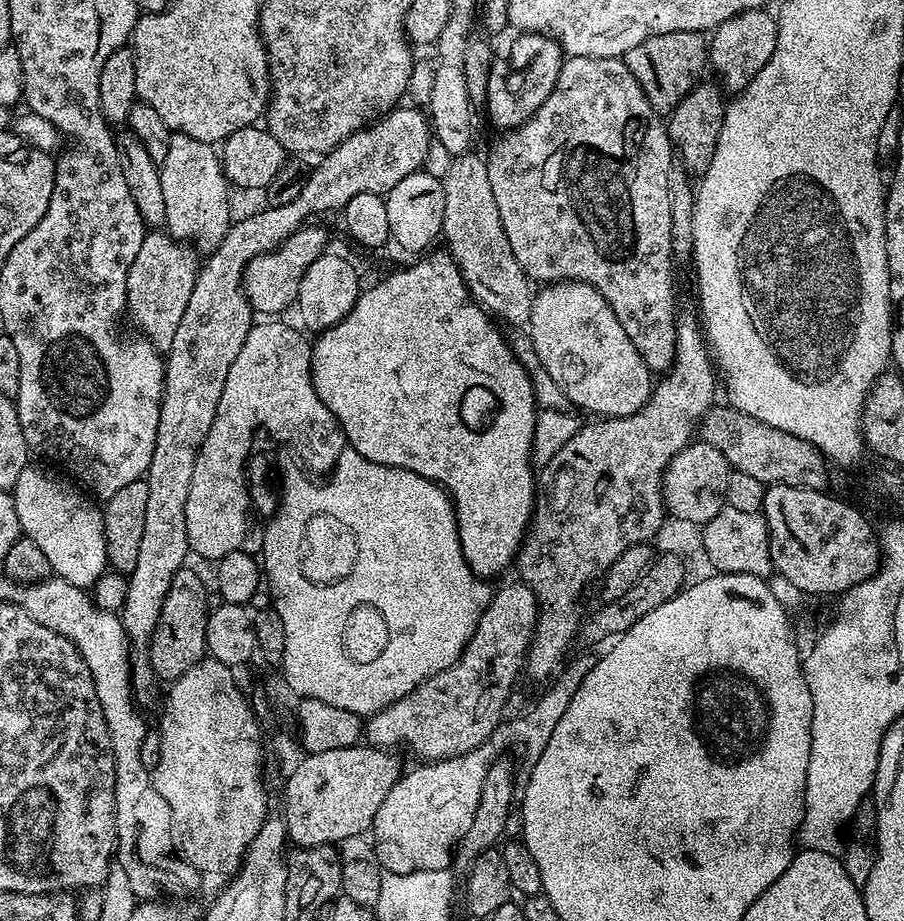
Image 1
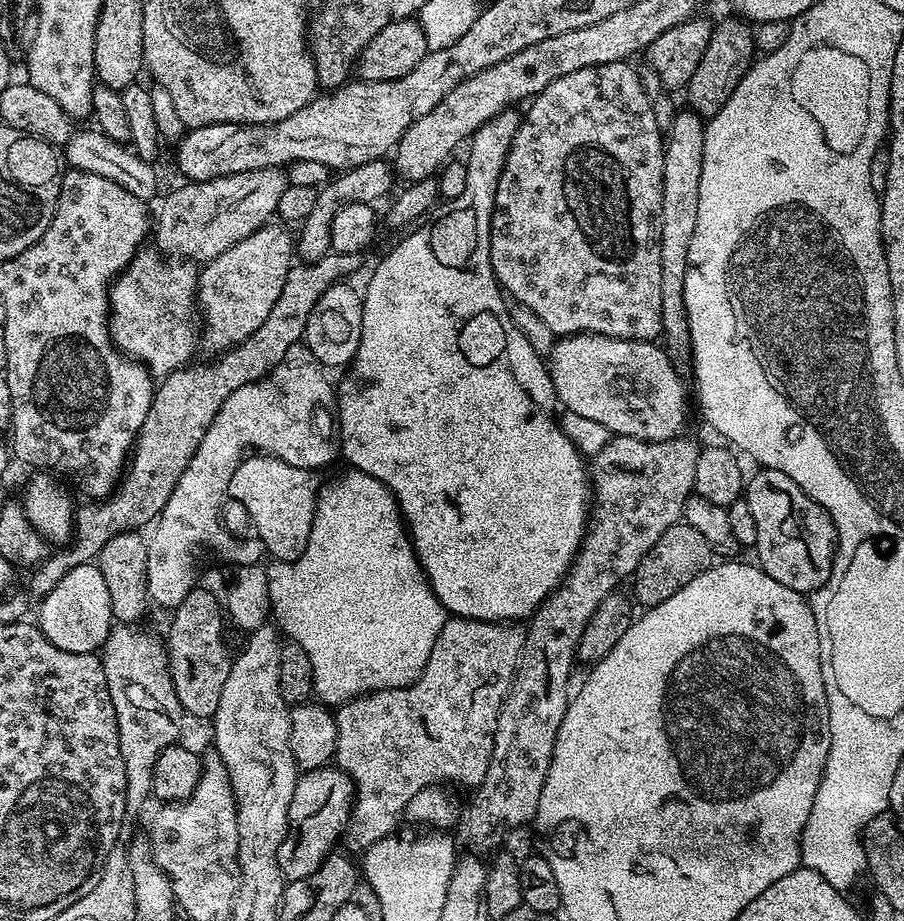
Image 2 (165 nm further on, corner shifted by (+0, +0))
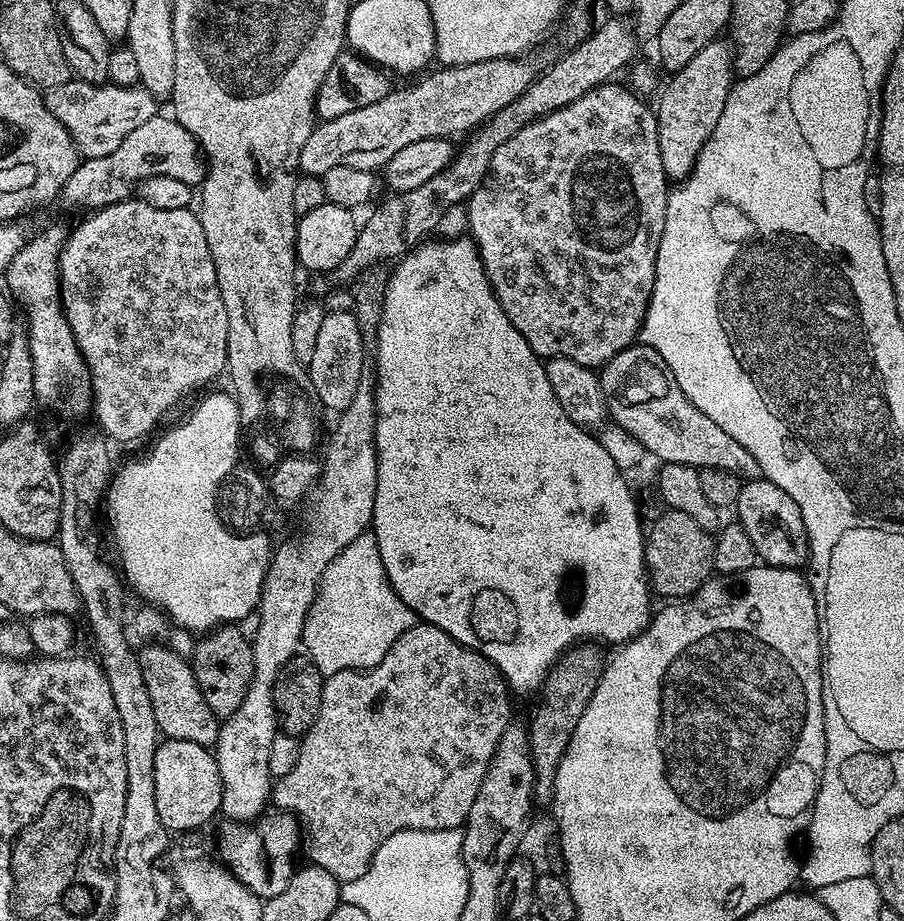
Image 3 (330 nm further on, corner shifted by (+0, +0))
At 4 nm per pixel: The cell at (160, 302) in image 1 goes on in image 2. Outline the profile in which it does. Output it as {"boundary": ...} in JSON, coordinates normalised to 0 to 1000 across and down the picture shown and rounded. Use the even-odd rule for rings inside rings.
{"boundary":[[[282,182],[268,189],[254,189],[236,195],[204,198],[177,221],[177,231],[170,235],[171,268],[186,280],[207,280],[212,284],[229,284],[241,280],[246,271],[254,271],[259,263],[268,263],[305,235],[308,215],[319,204],[319,192],[309,182]]]}

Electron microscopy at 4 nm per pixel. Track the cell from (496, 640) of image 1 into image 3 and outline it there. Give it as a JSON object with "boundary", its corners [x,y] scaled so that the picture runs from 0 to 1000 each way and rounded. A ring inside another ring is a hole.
{"boundary":[[[461,675],[457,682],[446,686],[440,697],[436,697],[436,701],[427,706],[427,714],[423,714],[418,723],[402,727],[388,725],[362,735],[356,749],[352,780],[332,803],[330,827],[325,827],[321,840],[309,844],[302,850],[299,865],[300,872],[306,873],[311,883],[322,884],[332,891],[334,921],[337,926],[341,924],[340,937],[351,938],[356,945],[365,945],[372,955],[384,958],[400,953],[400,949],[405,949],[418,919],[423,919],[423,914],[427,914],[431,906],[440,906],[445,901],[509,899],[518,889],[520,875],[524,875],[524,866],[529,866],[529,858],[533,853],[533,845],[538,845],[538,836],[546,823],[546,814],[567,781],[566,764],[562,759],[564,752],[556,732],[532,708],[511,701],[506,695],[498,693],[493,684],[485,684],[485,680],[468,675]]]}

